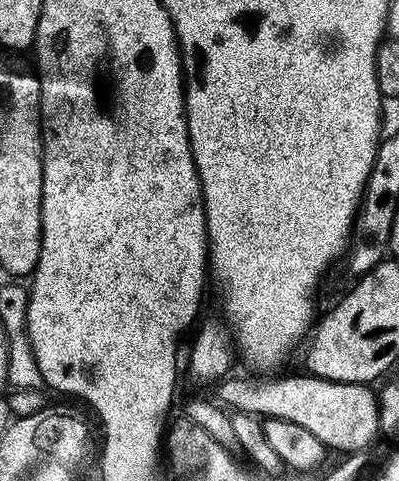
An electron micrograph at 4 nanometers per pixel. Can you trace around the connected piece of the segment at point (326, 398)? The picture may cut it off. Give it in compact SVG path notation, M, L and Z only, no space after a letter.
M300 372L301 374L293 374L290 378L277 378L274 382L264 382L264 377L253 376L257 378L233 378L234 376L226 377L224 380L216 383L216 397L220 399L226 407L232 411L242 410L243 413L254 414L256 416L264 416L265 418L282 418L283 420L291 420L291 424L300 424L302 428L307 428L307 432L311 432L315 436L319 436L319 440L323 440L325 446L330 449L345 450L344 452L356 452L359 450L368 450L374 445L373 442L379 438L381 434L381 425L379 424L379 408L377 407L377 394L374 393L366 383L363 382L336 382L335 380L323 380L322 378L314 378L308 373Z

